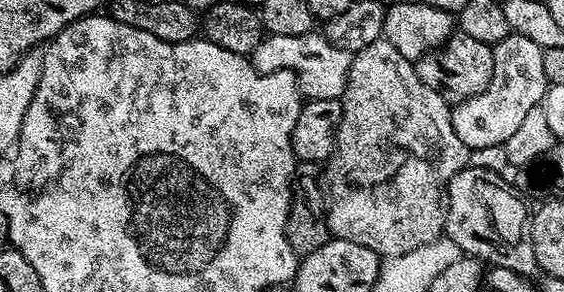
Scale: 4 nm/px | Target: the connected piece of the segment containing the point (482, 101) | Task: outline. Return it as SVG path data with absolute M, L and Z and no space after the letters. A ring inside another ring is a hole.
M512 33L504 37L504 41L493 44L493 49L494 68L488 89L468 101L453 104L450 113L456 137L460 137L460 141L471 152L503 146L522 124L528 111L539 106L546 96L548 84L544 77L544 49L536 45L536 41L528 41L528 37Z

